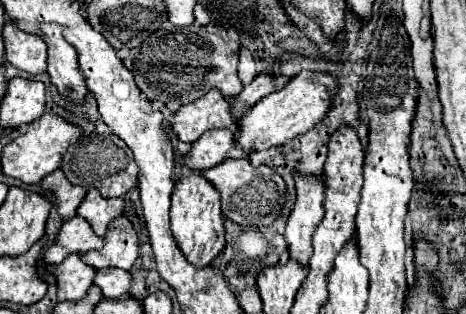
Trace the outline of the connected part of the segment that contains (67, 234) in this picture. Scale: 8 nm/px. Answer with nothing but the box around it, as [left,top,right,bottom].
[42,215,104,265]

